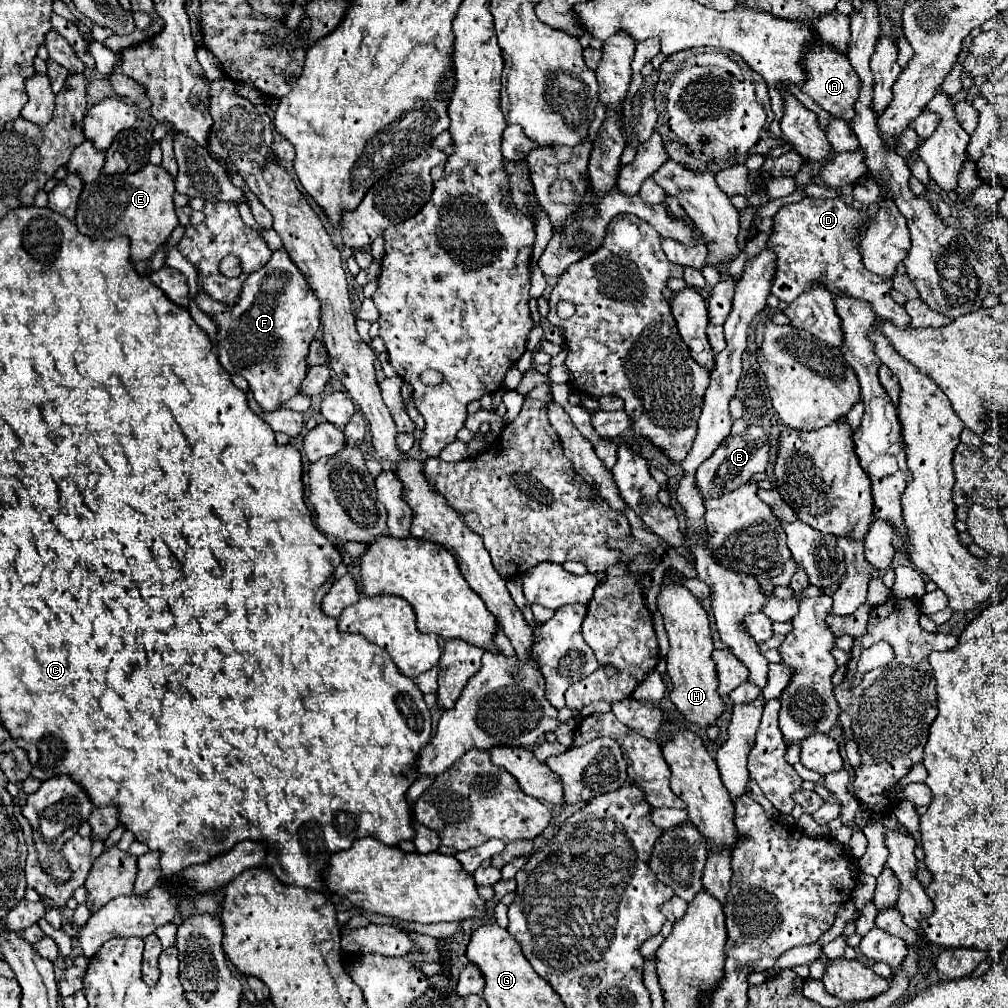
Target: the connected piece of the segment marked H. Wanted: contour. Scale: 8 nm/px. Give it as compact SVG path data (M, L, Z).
M678 583L662 585L660 597L658 597L658 609L664 615L666 633L670 639L670 651L666 655L668 675L672 679L670 701L674 703L676 711L692 725L700 729L710 727L724 713L726 705L718 695L718 677L716 677L716 667L712 661L714 647L712 647L708 615L704 607L700 605L700 601L686 587Z

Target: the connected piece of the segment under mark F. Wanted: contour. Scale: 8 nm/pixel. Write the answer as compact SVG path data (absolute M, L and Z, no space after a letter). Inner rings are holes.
M284 249L274 251L270 261L244 281L242 295L232 309L214 301L204 291L198 293L196 303L220 325L216 351L224 369L232 373L232 363L248 363L238 367L238 373L248 381L262 409L264 401L280 403L296 393L298 381L302 381L308 371L308 347L320 329L320 303Z

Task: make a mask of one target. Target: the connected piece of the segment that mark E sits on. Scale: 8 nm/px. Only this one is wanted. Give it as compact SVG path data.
M148 163L142 171L132 175L100 175L94 183L84 185L76 211L76 227L86 237L112 239L124 235L130 239L130 263L150 259L178 225L172 203L174 179L162 165Z

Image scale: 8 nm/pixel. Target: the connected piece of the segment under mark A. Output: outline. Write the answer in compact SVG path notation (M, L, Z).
M816 41L814 45L808 47L810 51L806 51L804 55L804 69L806 69L806 81L802 85L802 91L808 93L824 111L850 121L854 117L854 103L858 101L858 93L860 93L860 77L856 75L856 71L850 67L850 61L846 59L846 55L840 55L838 51L834 51L834 47Z

